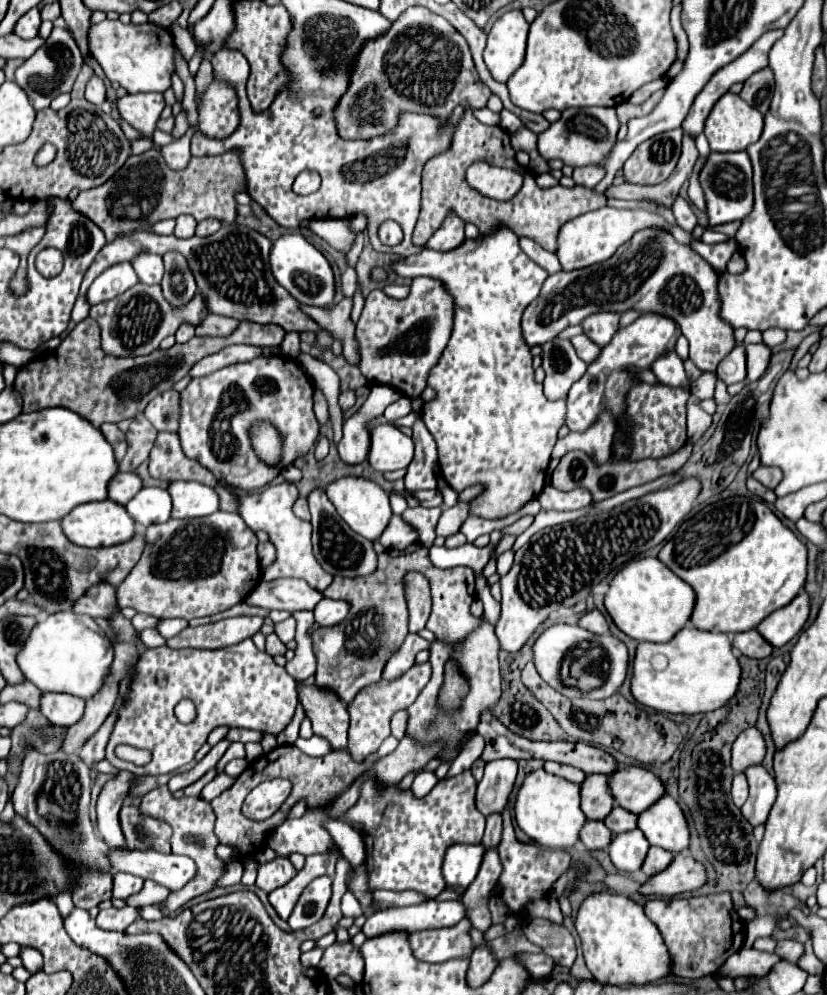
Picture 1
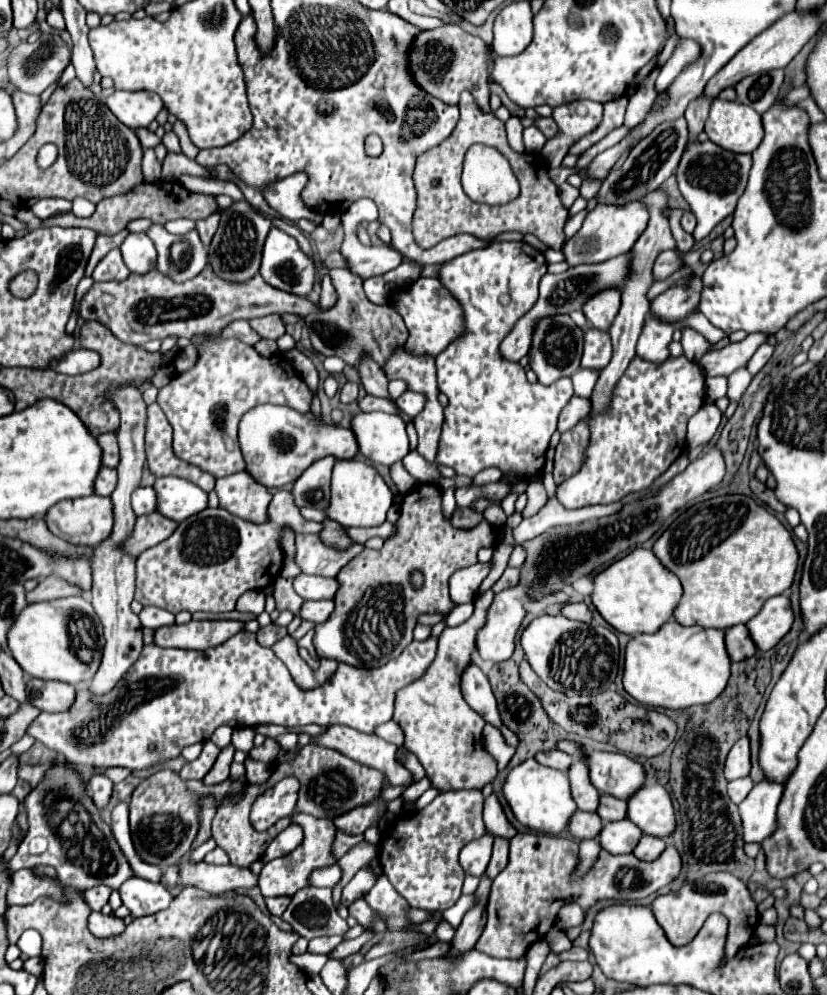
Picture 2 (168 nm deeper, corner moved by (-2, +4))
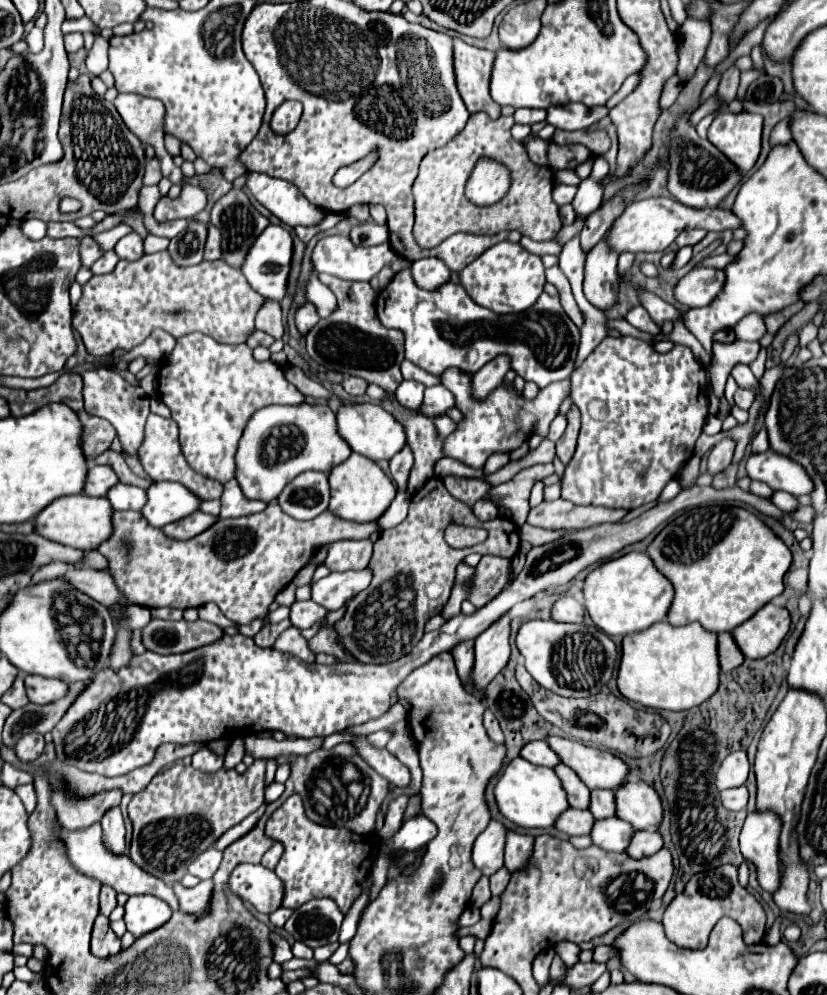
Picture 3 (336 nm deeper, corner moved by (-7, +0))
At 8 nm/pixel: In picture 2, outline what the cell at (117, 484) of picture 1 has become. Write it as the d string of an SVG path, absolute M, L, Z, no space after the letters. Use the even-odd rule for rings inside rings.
M101 468L93 484L93 494L111 496L111 492L115 490L115 484L117 484L117 472L113 468Z

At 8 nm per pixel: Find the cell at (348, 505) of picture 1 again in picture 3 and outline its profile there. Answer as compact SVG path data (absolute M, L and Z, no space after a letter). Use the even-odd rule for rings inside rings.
M352 454L346 462L332 468L328 480L330 480L330 492L332 492L328 510L334 516L340 516L342 520L376 522L390 508L396 496L396 488L392 480L382 472L382 468L374 460L368 460L360 454Z

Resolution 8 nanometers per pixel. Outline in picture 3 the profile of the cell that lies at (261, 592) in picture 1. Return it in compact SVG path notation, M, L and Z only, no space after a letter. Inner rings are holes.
M368 568L364 570L348 570L348 572L336 572L328 574L326 578L320 578L318 582L312 582L312 600L322 604L328 610L342 608L352 596L368 588L372 580L372 572Z

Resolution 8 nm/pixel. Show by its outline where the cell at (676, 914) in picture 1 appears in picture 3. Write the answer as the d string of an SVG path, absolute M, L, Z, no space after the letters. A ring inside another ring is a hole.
M718 866L710 872L702 872L694 876L682 894L678 894L666 908L662 926L666 936L676 942L680 948L704 948L708 942L708 934L720 918L732 918L742 926L744 942L758 944L766 932L766 914L760 902L738 882L738 868L736 866Z

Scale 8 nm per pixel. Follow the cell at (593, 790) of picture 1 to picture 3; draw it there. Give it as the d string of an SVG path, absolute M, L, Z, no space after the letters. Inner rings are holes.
M560 764L554 768L558 778L562 780L562 786L568 794L568 804L572 808L582 808L582 810L588 810L588 804L590 804L590 790L588 786L576 776L576 772L572 772L572 768Z

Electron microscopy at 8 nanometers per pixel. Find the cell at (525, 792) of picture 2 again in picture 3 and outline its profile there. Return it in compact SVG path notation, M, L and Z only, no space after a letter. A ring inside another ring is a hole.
M514 758L506 770L502 772L496 788L496 802L500 812L514 822L516 826L522 828L552 828L556 826L556 820L560 818L560 814L564 810L570 808L566 792L560 784L560 778L556 776L556 772L552 768L544 768L544 766L536 766L530 764L524 758Z

